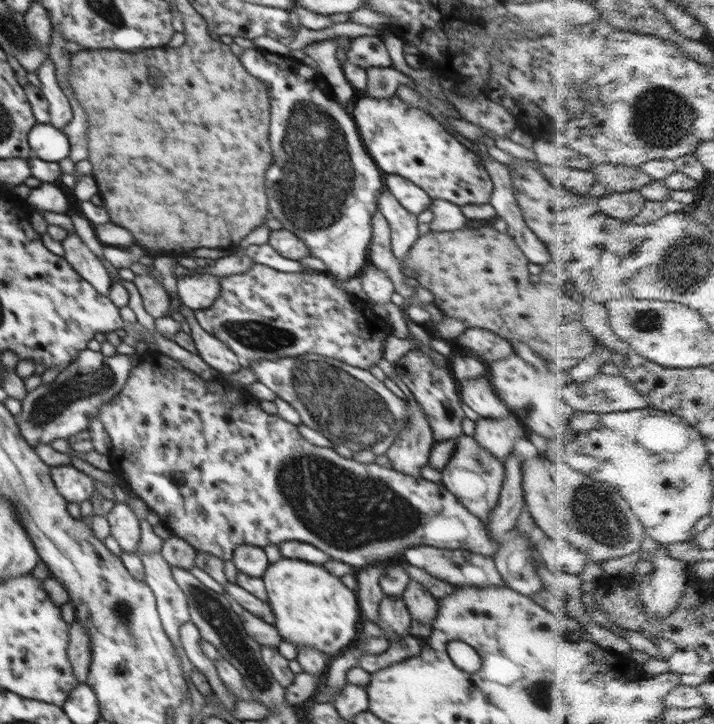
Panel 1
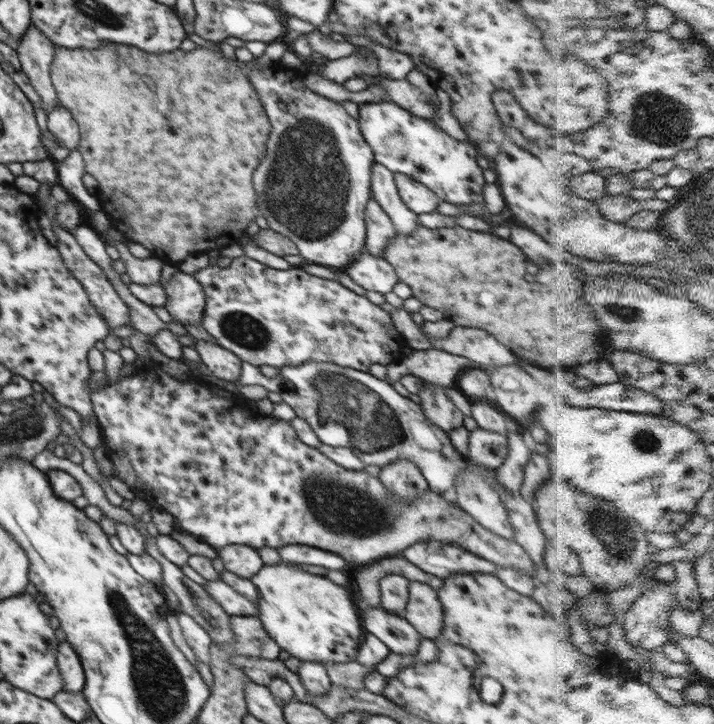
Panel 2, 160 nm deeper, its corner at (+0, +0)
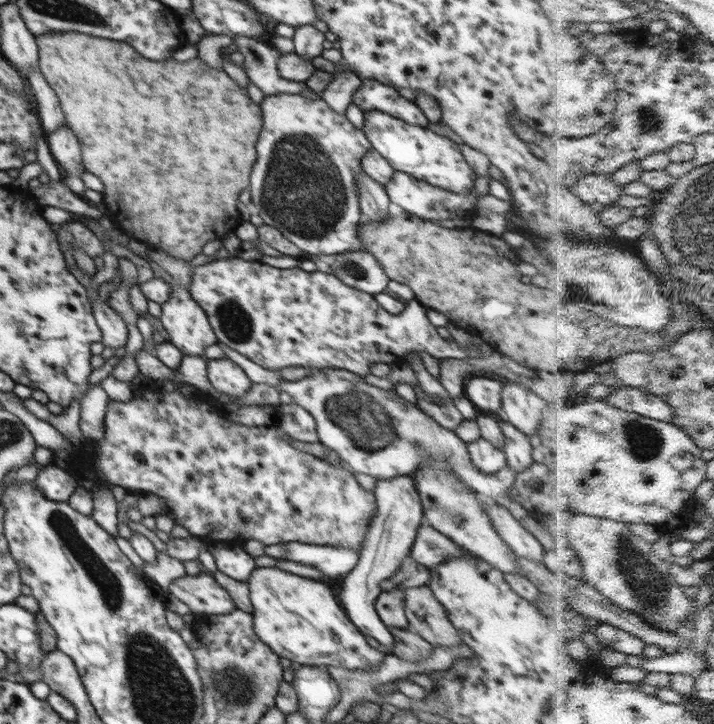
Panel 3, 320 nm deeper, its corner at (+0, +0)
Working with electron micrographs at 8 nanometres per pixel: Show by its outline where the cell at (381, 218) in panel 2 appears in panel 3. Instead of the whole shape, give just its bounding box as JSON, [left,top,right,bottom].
[356,170,390,221]

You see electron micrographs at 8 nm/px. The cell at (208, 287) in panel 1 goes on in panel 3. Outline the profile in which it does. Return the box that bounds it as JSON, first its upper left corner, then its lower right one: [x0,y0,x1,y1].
[151,263,217,356]

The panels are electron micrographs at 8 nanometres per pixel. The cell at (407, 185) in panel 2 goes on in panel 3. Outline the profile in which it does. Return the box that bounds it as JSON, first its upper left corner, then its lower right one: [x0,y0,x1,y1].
[385,171,489,221]

